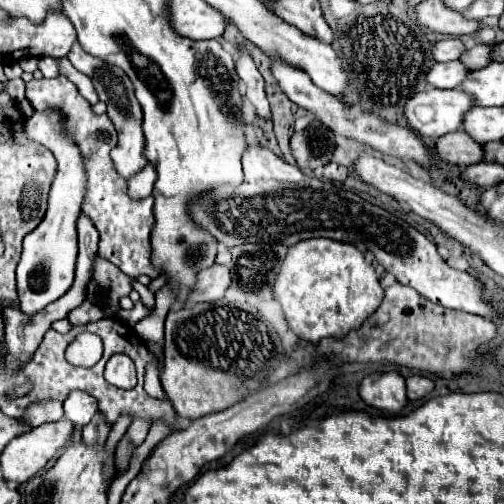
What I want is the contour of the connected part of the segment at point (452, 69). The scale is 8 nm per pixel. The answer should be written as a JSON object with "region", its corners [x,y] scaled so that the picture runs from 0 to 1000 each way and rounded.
{"region":[[[915,121],[863,125],[859,141],[851,141],[851,169],[867,177],[903,177],[931,149],[931,137]]]}

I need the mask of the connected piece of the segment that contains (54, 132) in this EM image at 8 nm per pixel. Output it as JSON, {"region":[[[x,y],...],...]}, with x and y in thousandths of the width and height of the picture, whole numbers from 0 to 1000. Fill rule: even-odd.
{"region":[[[109,212],[65,220],[50,244],[54,264],[73,284],[85,284],[113,315],[113,347],[97,379],[97,411],[69,458],[46,474],[46,502],[34,526],[34,581],[42,617],[65,625],[89,605],[113,597],[145,562],[153,518],[153,435],[161,427],[165,391],[173,379],[173,331],[145,264],[129,248],[129,228]]]}

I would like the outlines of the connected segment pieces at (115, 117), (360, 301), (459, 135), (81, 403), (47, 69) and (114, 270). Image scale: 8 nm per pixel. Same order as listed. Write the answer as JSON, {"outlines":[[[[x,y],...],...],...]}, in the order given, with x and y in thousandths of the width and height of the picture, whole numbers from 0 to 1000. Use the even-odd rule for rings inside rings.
{"outlines":[[[[157,81],[145,85],[133,117],[145,125],[149,137],[157,137],[161,145],[169,145],[185,169],[188,169],[188,181],[196,188],[196,196],[204,204],[212,204],[212,228],[220,232],[220,240],[228,244],[232,252],[232,264],[236,264],[236,284],[232,292],[220,300],[220,315],[236,339],[236,347],[244,347],[248,355],[256,355],[260,347],[268,347],[272,339],[284,335],[284,327],[292,323],[292,315],[284,312],[284,300],[288,300],[288,268],[284,268],[284,220],[268,196],[268,185],[264,185],[264,169],[256,161],[256,153],[248,149],[248,141],[240,137],[228,137],[220,133],[216,125],[204,125],[200,117],[188,117],[185,109],[169,105],[165,93],[157,93]]],[[[605,474],[589,490],[573,490],[558,542],[542,562],[542,585],[558,601],[569,645],[609,681],[629,681],[645,669],[677,669],[681,661],[708,653],[760,597],[760,569],[740,526],[696,482],[661,474]]],[[[903,260],[903,264],[891,264],[875,276],[867,276],[863,296],[867,296],[871,315],[879,315],[895,327],[942,327],[962,308],[958,288],[950,288],[923,260]]],[[[141,776],[133,784],[133,792],[125,796],[125,812],[129,812],[129,827],[153,843],[153,847],[165,847],[181,835],[181,827],[188,823],[192,815],[192,792],[181,788],[177,780],[169,776]]],[[[85,113],[85,117],[77,117],[77,141],[89,153],[113,153],[117,149],[117,121],[101,117],[101,113]]],[[[192,510],[188,514],[188,526],[185,526],[185,554],[196,562],[200,569],[200,585],[204,585],[204,613],[208,621],[228,621],[236,613],[236,589],[244,585],[256,585],[256,577],[264,573],[260,569],[260,558],[236,530],[224,530],[224,522]]]]}

